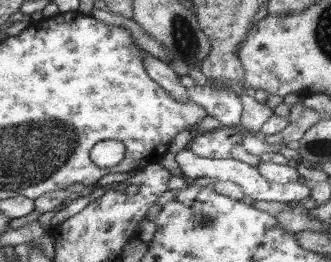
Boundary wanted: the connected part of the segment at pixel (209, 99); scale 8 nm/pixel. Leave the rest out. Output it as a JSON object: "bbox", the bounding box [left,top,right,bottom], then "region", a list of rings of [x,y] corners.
{"bbox":[188,85,243,126],"region":[[[198,85],[188,90],[190,101],[201,105],[212,117],[222,122],[223,126],[239,126],[243,114],[241,97],[228,89],[200,89]]]}

